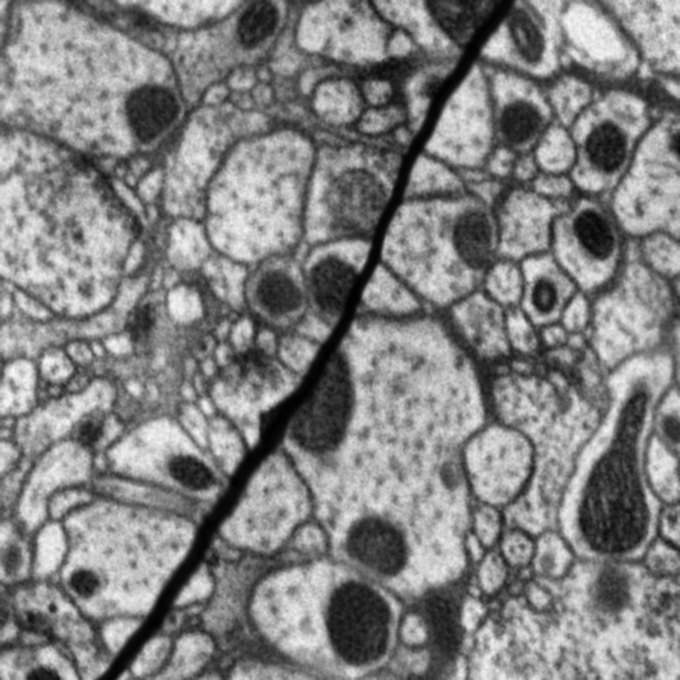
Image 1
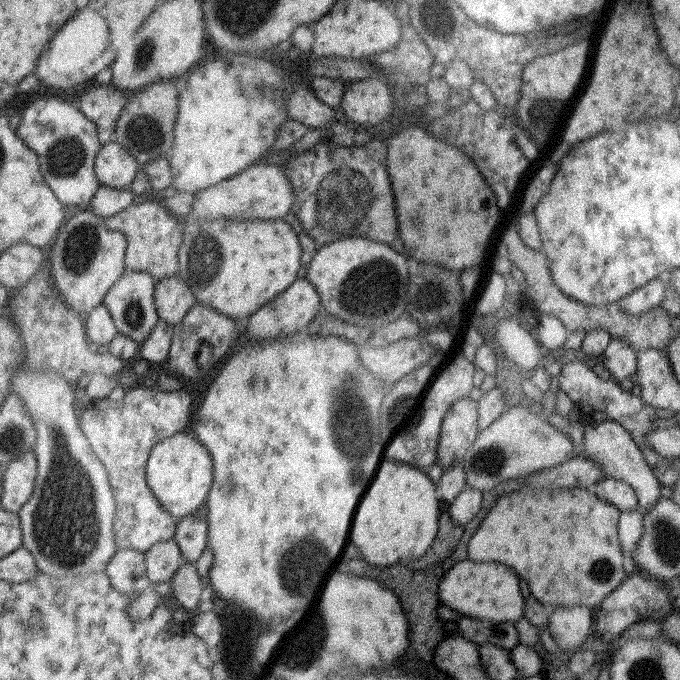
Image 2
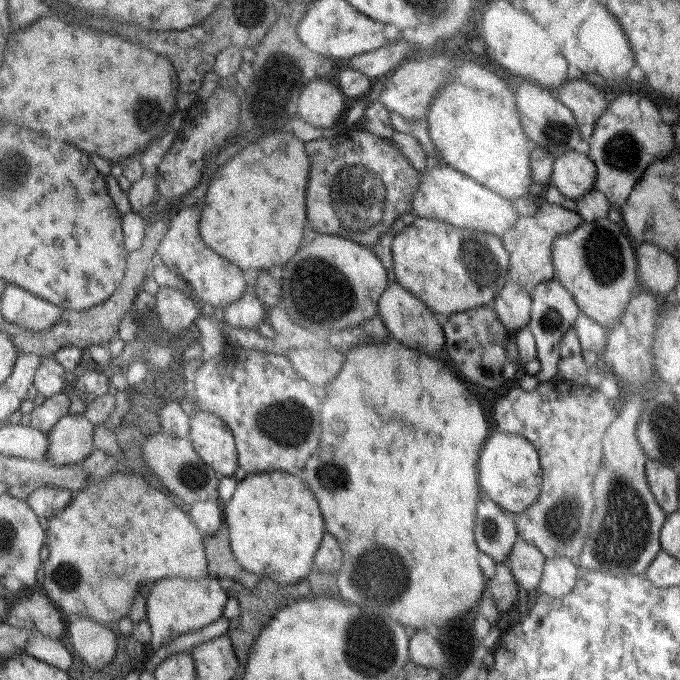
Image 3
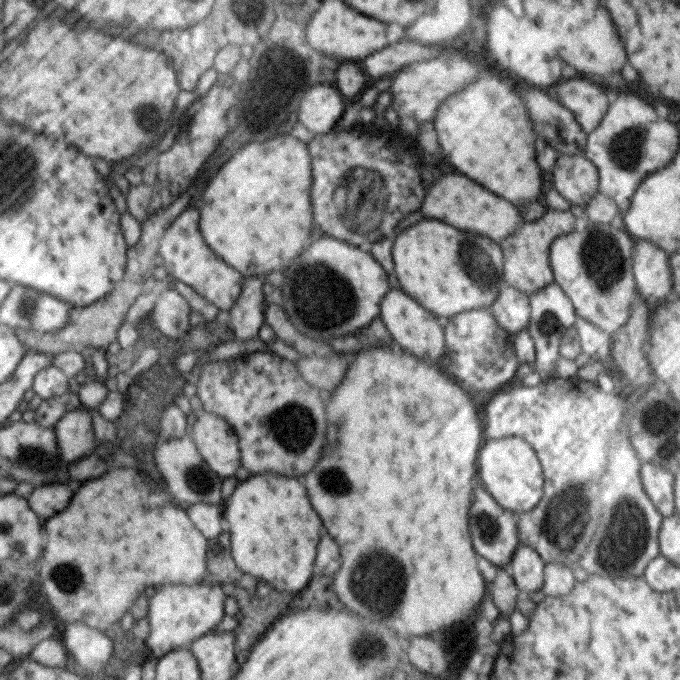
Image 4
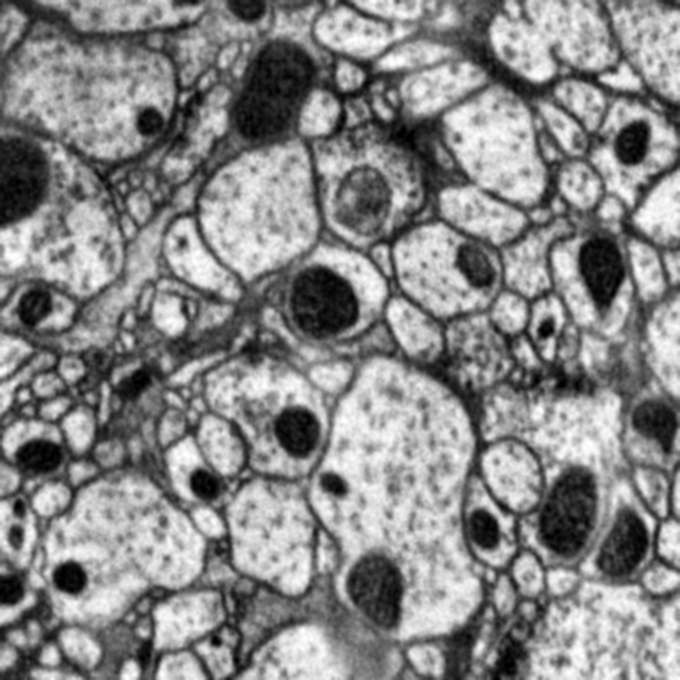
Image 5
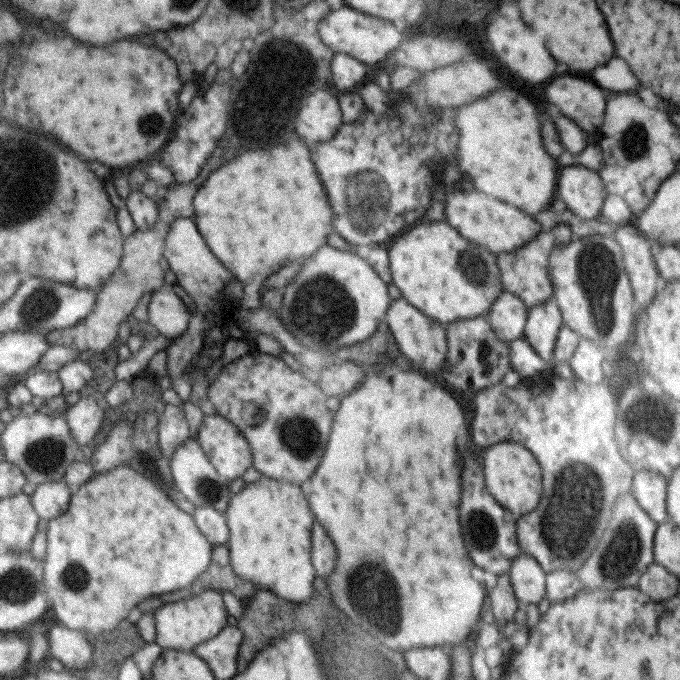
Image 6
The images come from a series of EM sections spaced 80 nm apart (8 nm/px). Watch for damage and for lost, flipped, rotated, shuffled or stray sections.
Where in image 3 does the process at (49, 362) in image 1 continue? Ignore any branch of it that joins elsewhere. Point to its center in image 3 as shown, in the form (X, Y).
(50, 379)

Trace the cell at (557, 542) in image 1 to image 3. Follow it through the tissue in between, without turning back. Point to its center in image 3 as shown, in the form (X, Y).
(560, 578)

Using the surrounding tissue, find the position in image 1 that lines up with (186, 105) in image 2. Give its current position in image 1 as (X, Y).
(484, 91)

